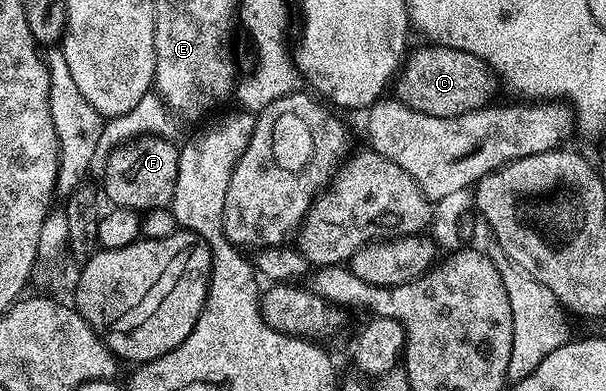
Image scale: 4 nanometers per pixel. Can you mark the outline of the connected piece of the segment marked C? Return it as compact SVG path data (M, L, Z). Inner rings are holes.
M422 43L419 49L411 48L405 54L400 68L392 81L397 100L424 115L455 117L470 113L491 104L495 78L486 62L481 61L463 49L453 49L447 45Z

